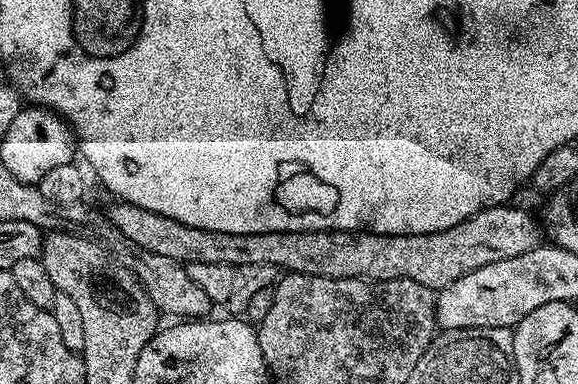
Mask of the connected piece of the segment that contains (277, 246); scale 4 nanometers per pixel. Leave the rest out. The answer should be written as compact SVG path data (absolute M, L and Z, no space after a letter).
M121 201L113 204L115 207L111 209L110 215L108 211L108 219L114 222L114 227L127 239L130 243L138 246L139 252L147 251L148 253L156 253L160 257L172 257L172 261L183 265L188 263L199 263L200 265L224 265L225 267L243 267L244 265L272 265L279 269L285 269L287 272L296 275L315 275L316 277L332 277L333 279L367 279L373 283L383 283L384 281L392 281L393 279L407 279L408 281L416 281L425 287L433 287L441 289L452 285L452 281L464 277L464 273L473 273L475 269L482 268L483 265L492 265L492 261L504 261L508 257L520 257L520 253L528 253L533 247L539 246L538 231L540 235L540 223L533 219L528 212L522 207L514 207L515 205L503 205L500 207L486 207L480 213L476 213L472 217L468 217L464 221L460 221L460 225L452 225L452 229L444 229L440 233L420 233L419 235L378 235L374 231L285 231L284 233L216 233L212 229L196 229L192 225L184 225L180 221L172 221L172 217L164 217L160 213L152 213L148 209L140 209L131 203L123 203Z

